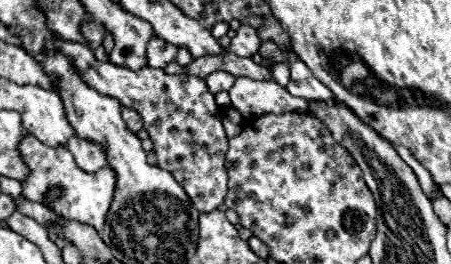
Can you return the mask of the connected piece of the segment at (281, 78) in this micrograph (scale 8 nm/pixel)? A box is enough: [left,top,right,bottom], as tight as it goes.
[271,63,290,86]

